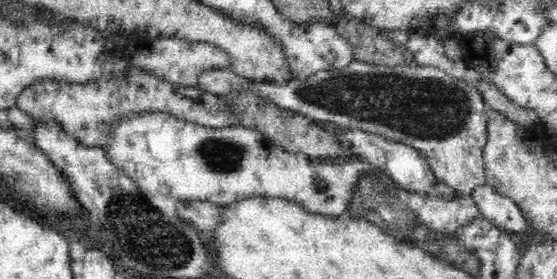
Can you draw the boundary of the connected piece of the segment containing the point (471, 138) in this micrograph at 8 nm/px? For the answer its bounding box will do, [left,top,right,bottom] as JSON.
[198,60,488,196]

